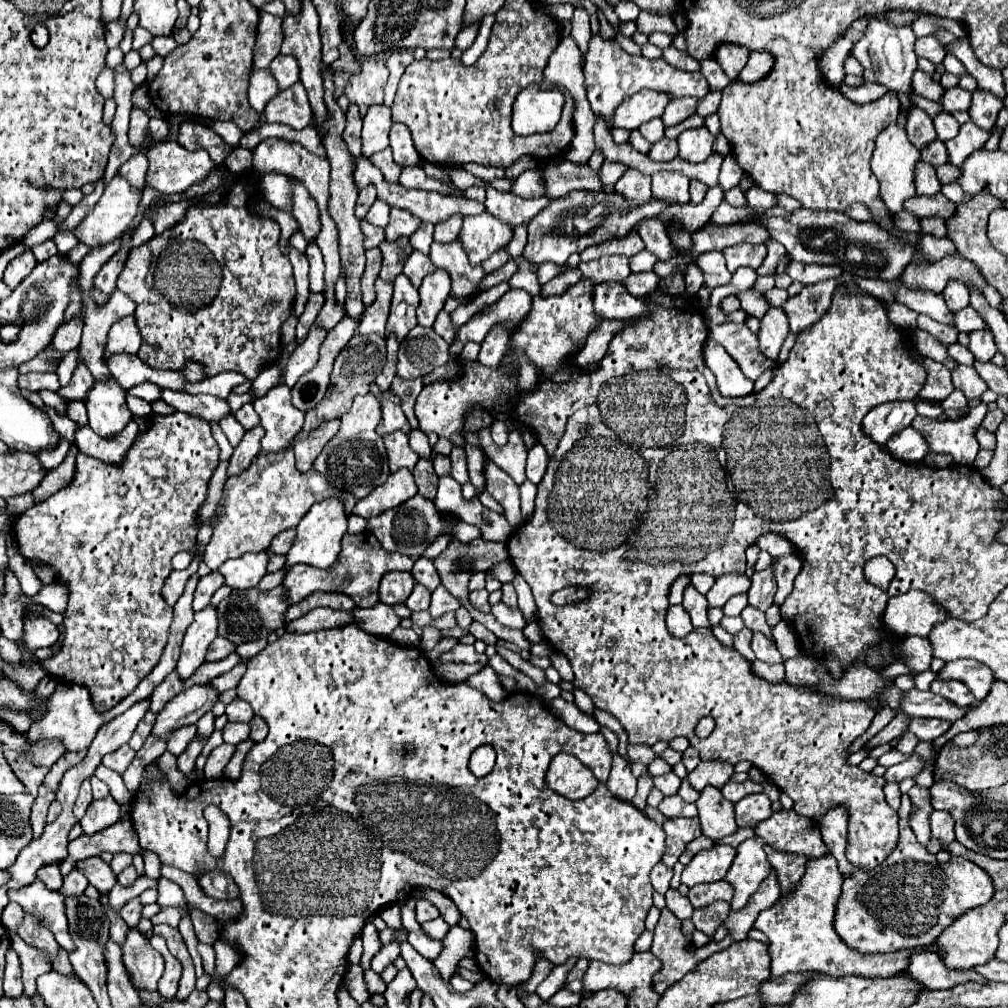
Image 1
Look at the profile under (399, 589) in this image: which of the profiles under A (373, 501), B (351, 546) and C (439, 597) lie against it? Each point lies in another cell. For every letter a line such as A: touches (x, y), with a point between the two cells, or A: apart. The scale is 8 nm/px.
A: apart
B: touches (384, 574)
C: apart

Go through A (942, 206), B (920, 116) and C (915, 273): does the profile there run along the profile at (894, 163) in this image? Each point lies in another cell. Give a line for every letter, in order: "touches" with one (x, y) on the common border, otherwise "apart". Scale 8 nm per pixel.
A: touches (906, 200)
B: touches (910, 140)
C: apart

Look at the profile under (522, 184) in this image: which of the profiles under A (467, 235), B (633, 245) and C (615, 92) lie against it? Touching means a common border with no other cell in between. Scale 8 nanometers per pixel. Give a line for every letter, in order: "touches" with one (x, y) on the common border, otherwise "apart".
A: apart
B: apart
C: apart

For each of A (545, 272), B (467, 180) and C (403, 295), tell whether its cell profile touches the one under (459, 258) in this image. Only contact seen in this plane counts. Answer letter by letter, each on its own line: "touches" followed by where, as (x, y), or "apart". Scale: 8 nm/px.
A: apart
B: apart
C: apart

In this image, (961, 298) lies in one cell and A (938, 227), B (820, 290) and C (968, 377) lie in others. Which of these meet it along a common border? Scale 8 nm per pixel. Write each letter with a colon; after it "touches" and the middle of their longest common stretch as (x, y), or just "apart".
A: apart
B: apart
C: apart

